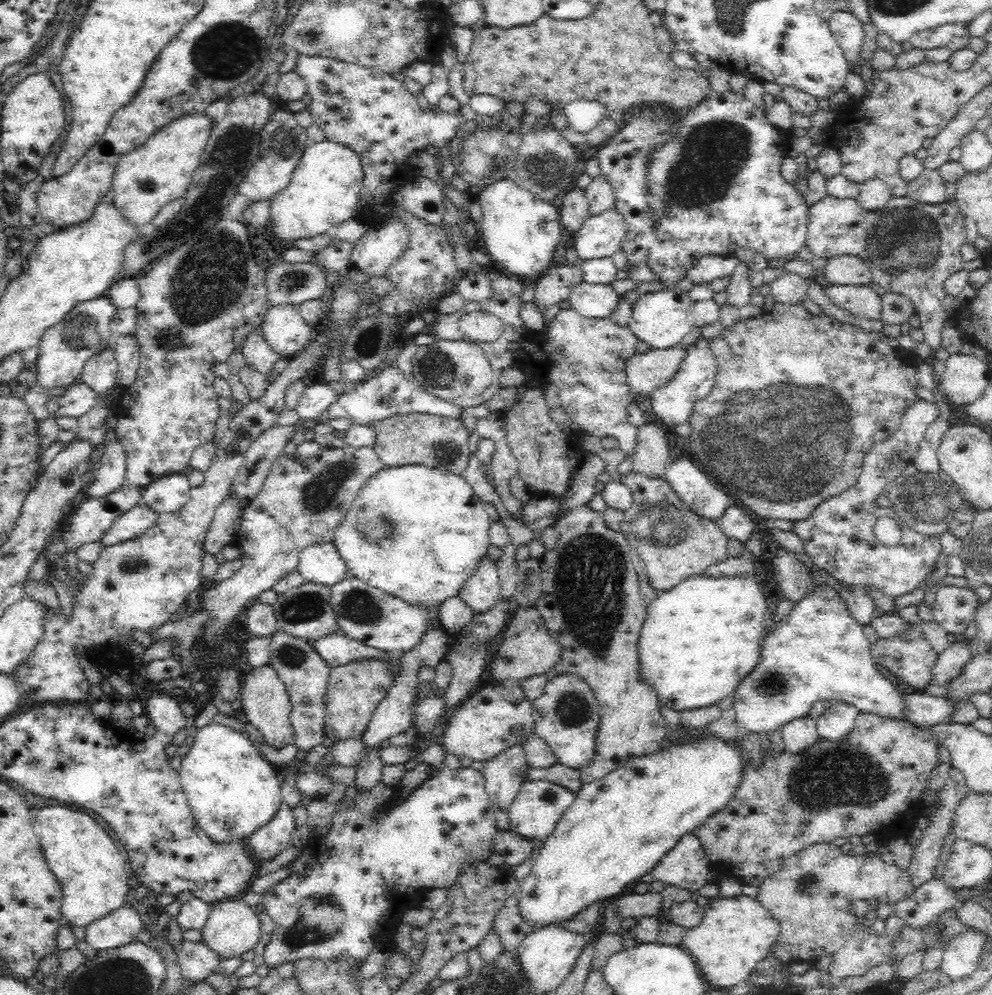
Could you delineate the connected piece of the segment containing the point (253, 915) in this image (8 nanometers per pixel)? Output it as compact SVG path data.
M242 895L211 903L210 916L202 930L202 941L222 955L222 958L238 957L243 952L259 950L260 936L264 934L260 916L255 906L250 905Z

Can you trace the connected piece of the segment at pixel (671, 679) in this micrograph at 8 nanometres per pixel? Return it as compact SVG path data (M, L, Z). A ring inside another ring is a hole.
M754 570L718 578L704 577L703 574L690 576L647 606L647 622L643 627L643 638L640 639L643 672L644 677L654 683L661 706L683 711L717 705L726 696L733 696L742 680L752 674L760 662L762 642L767 623L770 622L772 597L773 590L768 580Z

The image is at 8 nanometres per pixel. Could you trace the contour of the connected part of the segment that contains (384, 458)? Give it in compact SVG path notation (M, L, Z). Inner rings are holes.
M396 414L388 420L376 422L376 444L373 446L383 467L394 468L409 464L422 464L436 468L442 473L460 476L468 466L470 453L470 432L459 418L432 416L429 414Z

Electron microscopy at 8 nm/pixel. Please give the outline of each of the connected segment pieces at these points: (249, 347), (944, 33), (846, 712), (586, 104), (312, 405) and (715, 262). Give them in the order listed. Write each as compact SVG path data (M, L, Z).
M254 327L243 342L242 354L248 363L252 363L256 369L264 374L268 374L272 366L279 360L279 354L272 349L270 343L266 341L261 327Z
M946 24L928 30L917 30L907 40L913 48L933 49L939 46L952 47L956 50L968 47L970 36L965 33L966 24Z
M832 701L830 708L815 720L819 741L830 743L842 741L845 736L851 734L859 713L855 706Z
M577 98L566 104L564 114L570 126L580 133L589 132L601 120L611 115L605 104L585 98Z
M328 382L306 386L295 409L302 420L319 420L338 401L338 392Z
M707 255L692 261L690 266L683 270L683 279L695 285L710 284L721 276L733 274L737 261L735 256Z

